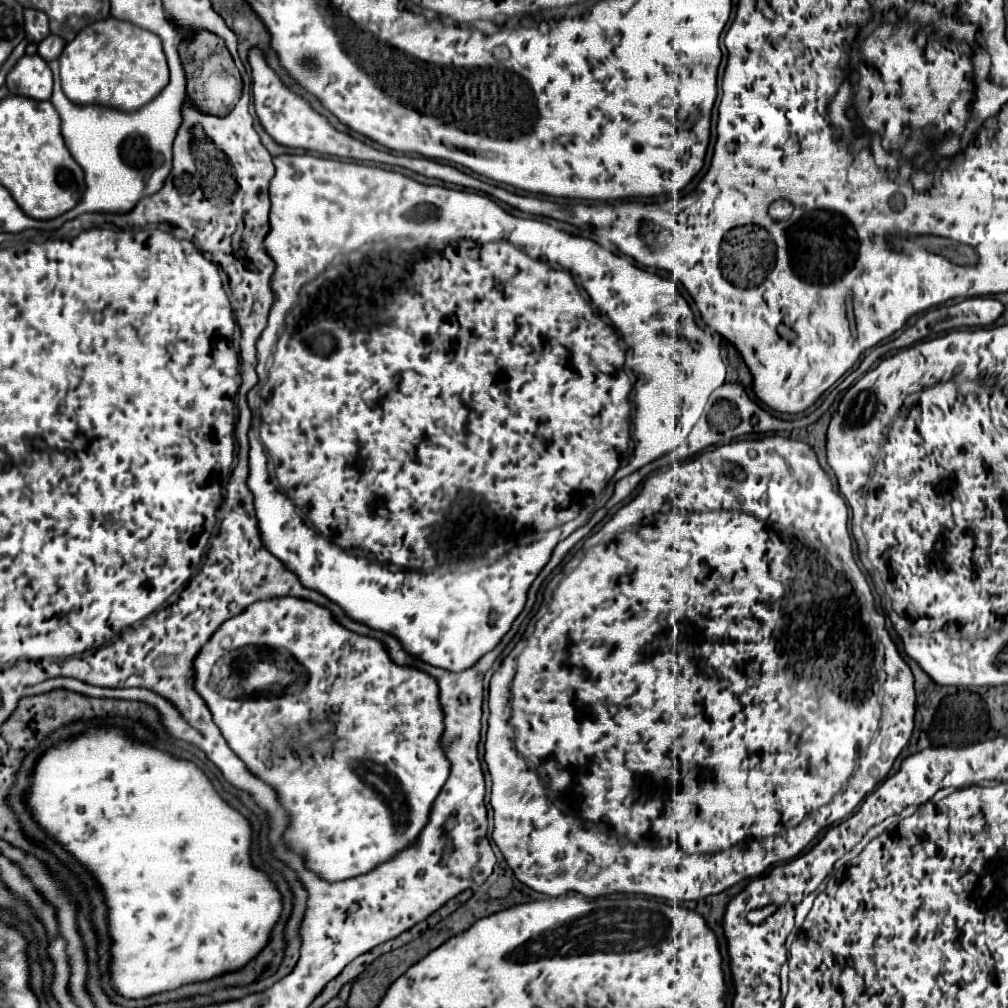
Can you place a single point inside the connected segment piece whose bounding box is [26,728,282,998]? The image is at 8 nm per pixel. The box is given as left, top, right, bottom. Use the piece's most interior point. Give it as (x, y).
(153, 828)

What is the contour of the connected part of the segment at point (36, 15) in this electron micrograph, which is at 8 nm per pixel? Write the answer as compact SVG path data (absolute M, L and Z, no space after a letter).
M24 10L24 28L26 28L26 36L30 42L42 42L42 38L46 38L50 34L48 28L48 18L44 12L40 10Z

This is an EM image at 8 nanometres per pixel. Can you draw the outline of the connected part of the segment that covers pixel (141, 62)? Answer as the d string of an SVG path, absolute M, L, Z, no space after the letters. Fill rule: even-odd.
M98 20L78 32L60 56L62 90L74 104L102 104L126 112L148 104L168 84L168 64L160 38L126 20Z

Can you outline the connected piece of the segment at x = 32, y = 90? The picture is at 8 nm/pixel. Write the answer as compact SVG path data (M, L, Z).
M22 56L6 76L10 94L48 100L52 96L52 72L48 64L38 56Z

